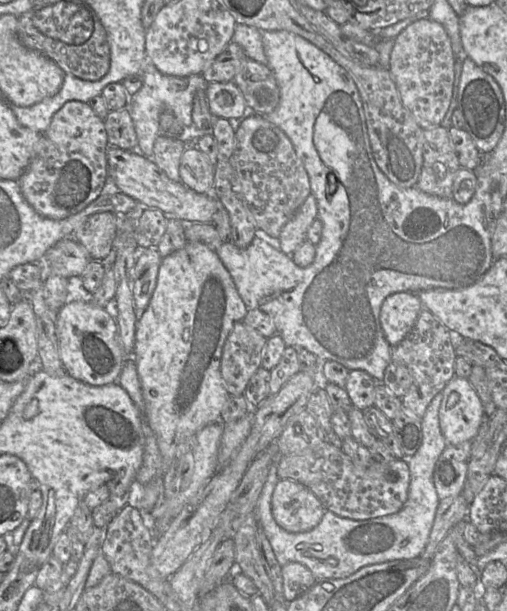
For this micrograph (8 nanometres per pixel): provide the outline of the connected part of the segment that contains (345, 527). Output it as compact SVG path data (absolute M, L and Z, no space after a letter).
M440 391L432 399L422 417L422 443L417 452L413 456L403 455L403 460L408 463L410 470L410 484L407 500L395 514L367 520L353 520L326 510L321 522L312 530L302 533L288 532L276 523L272 515L272 495L279 481L278 460L272 462L255 514L281 566L292 562L300 563L312 572L317 581L322 581L349 577L367 565L408 560L422 555L429 541L440 501L433 472L438 458L448 445L439 423L442 398L443 394Z

